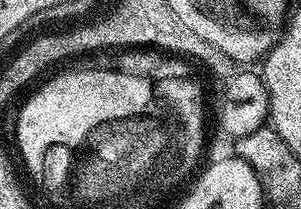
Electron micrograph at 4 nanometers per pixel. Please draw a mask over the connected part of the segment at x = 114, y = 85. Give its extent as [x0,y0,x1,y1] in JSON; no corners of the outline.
[18,66,150,174]

